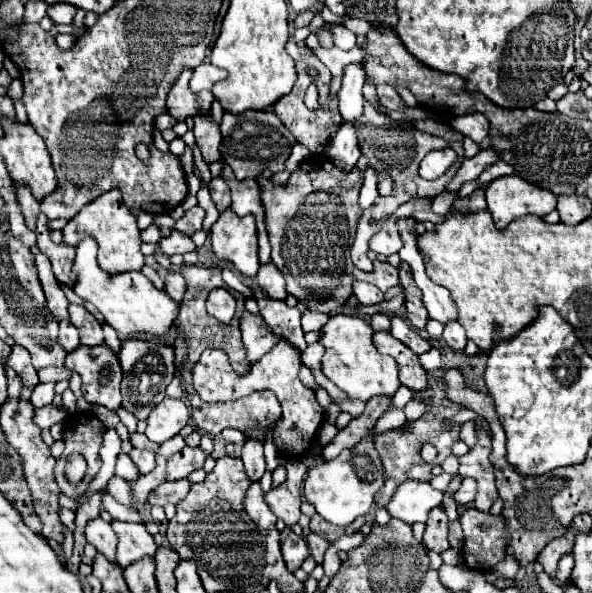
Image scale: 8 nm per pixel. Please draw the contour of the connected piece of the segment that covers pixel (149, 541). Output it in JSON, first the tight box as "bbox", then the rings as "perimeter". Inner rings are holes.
{"bbox":[111,520,157,568],"perimeter":[[[113,520],[111,522],[113,532],[119,538],[117,544],[117,564],[121,568],[127,568],[131,562],[143,558],[145,554],[153,556],[157,546],[153,536],[145,530],[143,524],[129,524],[129,522],[119,522]]]}

